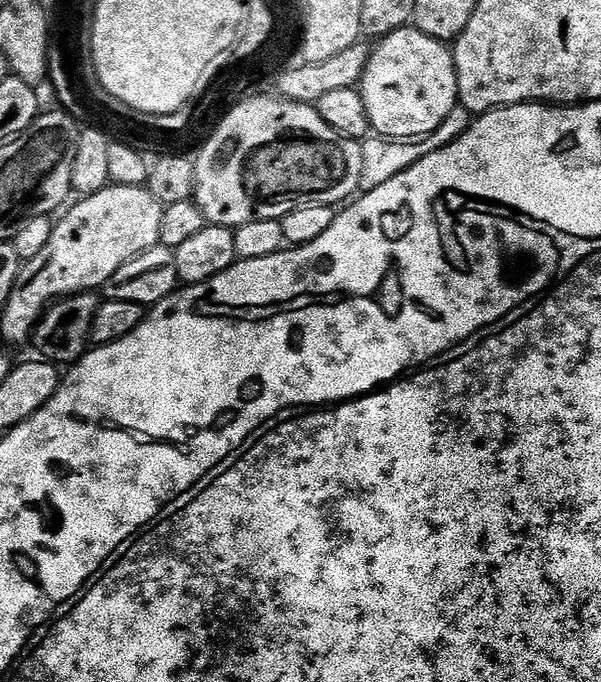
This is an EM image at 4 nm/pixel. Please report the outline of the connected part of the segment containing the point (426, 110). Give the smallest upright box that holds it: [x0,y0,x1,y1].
[358,26,458,140]

